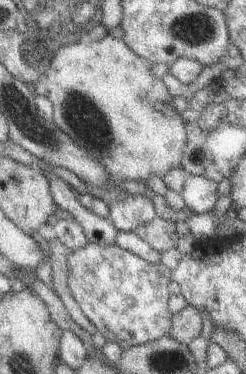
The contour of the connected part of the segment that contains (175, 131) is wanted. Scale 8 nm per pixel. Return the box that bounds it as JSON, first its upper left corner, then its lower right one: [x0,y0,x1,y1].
[33,35,186,182]

